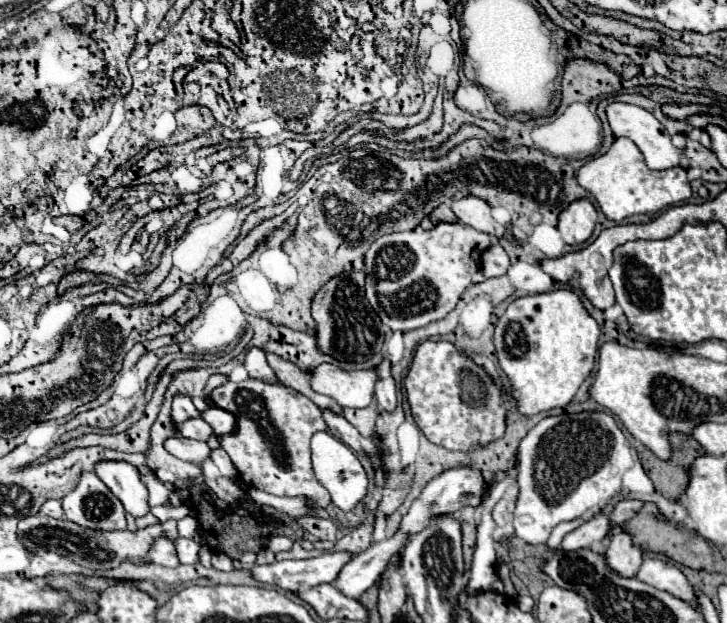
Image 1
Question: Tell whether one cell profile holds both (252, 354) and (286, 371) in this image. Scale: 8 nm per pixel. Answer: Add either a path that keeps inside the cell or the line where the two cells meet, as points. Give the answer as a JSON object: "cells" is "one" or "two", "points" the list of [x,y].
{"cells":"two","points":[[265,351],[268,364],[272,367],[274,374],[276,374],[277,381]]}

